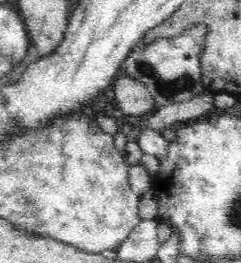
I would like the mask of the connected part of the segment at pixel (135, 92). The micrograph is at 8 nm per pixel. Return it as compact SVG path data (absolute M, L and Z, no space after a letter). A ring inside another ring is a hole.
M117 76L109 89L113 90L114 98L125 115L141 116L155 110L154 98L147 85L140 80L130 76Z

